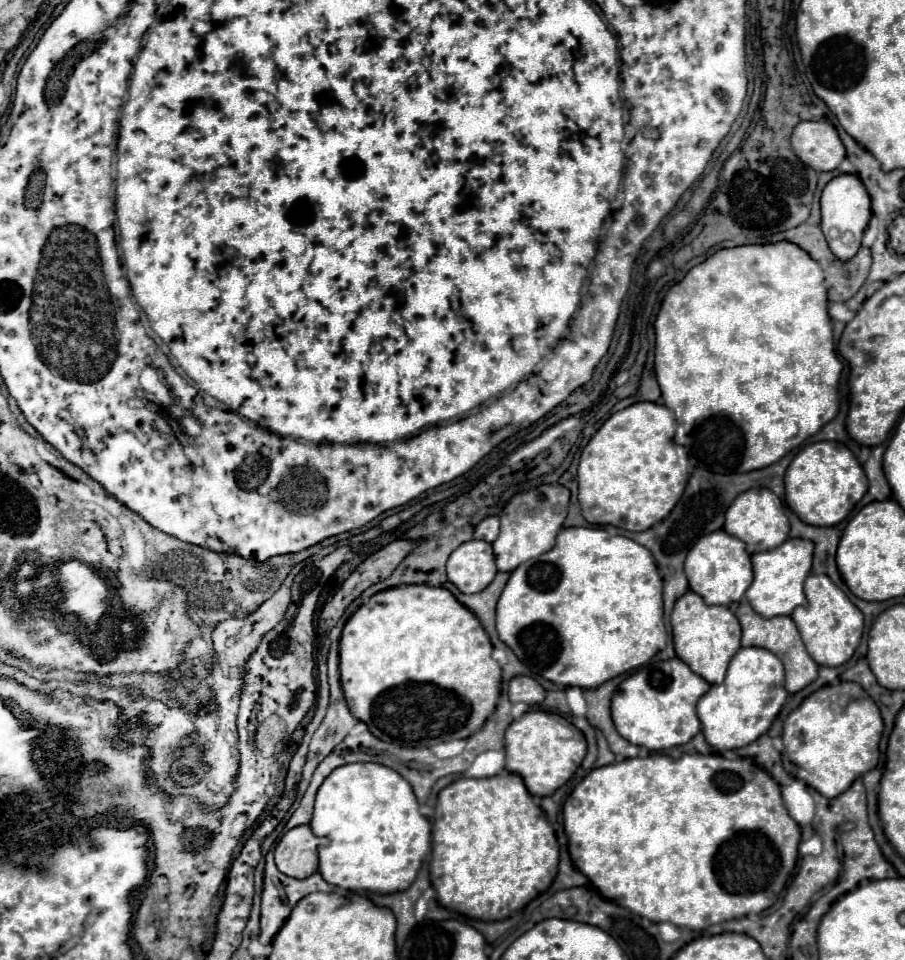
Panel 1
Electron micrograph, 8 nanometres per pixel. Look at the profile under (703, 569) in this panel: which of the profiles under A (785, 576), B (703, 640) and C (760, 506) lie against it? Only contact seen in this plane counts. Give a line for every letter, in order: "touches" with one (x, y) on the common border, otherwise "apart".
A: touches (752, 576)
B: touches (705, 601)
C: touches (737, 539)

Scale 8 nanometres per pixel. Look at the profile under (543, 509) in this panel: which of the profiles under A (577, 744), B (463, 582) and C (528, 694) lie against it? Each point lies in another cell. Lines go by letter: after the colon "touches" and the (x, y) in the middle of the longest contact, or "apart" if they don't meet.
A: apart
B: touches (494, 557)
C: apart

